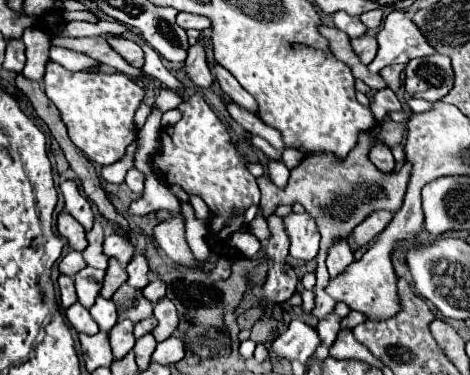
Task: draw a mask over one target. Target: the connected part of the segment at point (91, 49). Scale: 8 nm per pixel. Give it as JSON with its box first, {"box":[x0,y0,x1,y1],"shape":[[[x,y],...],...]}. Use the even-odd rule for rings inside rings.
{"box":[52,38,152,78],"shape":[[[54,38],[52,44],[56,46],[66,46],[72,48],[76,52],[82,52],[102,64],[108,64],[112,68],[116,68],[118,72],[130,76],[130,78],[152,78],[148,74],[144,74],[142,68],[134,68],[128,62],[122,60],[122,56],[118,56],[106,42],[106,38]]]}

